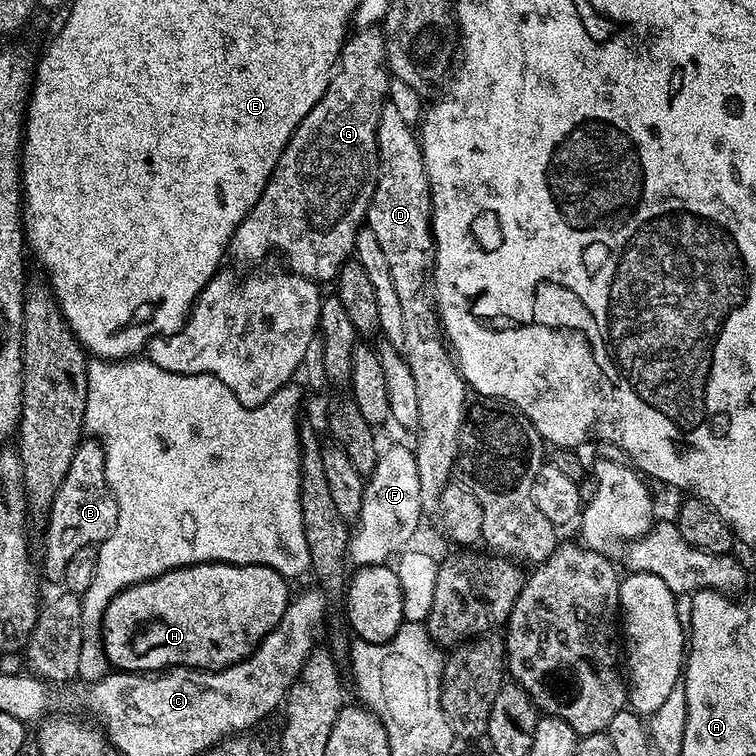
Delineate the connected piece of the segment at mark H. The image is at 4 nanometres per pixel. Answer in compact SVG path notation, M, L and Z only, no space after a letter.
M191 564L188 568L175 568L169 572L163 572L160 576L155 576L153 580L135 584L119 592L109 602L104 611L102 636L107 641L107 651L113 657L120 655L128 656L129 665L127 667L132 670L163 670L173 666L201 670L228 668L251 656L252 652L263 642L266 636L278 626L279 620L288 608L290 601L288 584L289 581L285 577L278 575L274 569L267 568L265 564Z

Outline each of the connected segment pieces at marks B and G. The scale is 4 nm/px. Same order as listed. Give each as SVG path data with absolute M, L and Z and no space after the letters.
M81 446L76 449L76 457L74 462L70 462L70 470L66 470L66 478L62 478L62 486L58 486L58 494L54 494L54 502L52 503L52 509L48 512L48 526L42 534L42 539L44 539L44 572L42 568L42 576L44 574L45 578L49 580L52 584L59 585L64 579L66 574L66 566L71 565L71 559L74 558L74 554L78 553L78 550L82 550L84 547L90 547L92 545L99 545L104 539L111 534L116 525L116 519L118 518L118 506L116 505L116 499L114 494L110 490L110 486L106 482L106 470L104 469L104 457L103 455L96 454L92 456L92 452L87 446Z
M375 27L353 31L345 39L344 49L340 51L338 67L333 71L332 81L328 83L328 93L318 101L314 106L314 110L310 110L310 114L306 114L306 118L302 118L302 122L294 130L294 134L290 138L286 150L282 150L282 154L276 163L276 169L274 169L271 178L266 182L266 186L262 190L258 202L246 214L244 221L232 231L232 238L228 241L227 246L230 256L233 256L236 260L241 260L244 264L252 264L255 260L262 259L273 248L274 251L281 252L288 259L289 266L287 265L287 267L295 275L306 276L313 282L325 282L324 280L328 280L328 282L335 281L342 265L347 264L350 257L355 253L356 235L359 234L360 228L365 227L368 219L368 207L372 205L372 195L376 189L376 173L378 171L376 131L378 130L378 122L380 121L380 111L383 110L386 97L388 96L389 81L390 73L387 62L387 50L384 49L384 33Z

